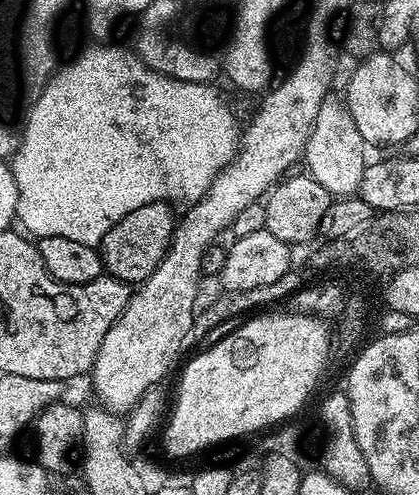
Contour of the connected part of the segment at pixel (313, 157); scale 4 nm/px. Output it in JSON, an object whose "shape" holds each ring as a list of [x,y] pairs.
{"shape":[[[334,99],[324,101],[317,111],[315,126],[302,155],[302,160],[307,161],[306,172],[310,177],[317,179],[317,183],[321,183],[321,187],[325,187],[336,198],[358,194],[361,175],[369,164],[367,152],[369,149],[361,131],[357,131],[346,108],[340,102],[338,105]]]}

